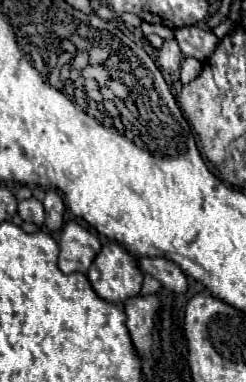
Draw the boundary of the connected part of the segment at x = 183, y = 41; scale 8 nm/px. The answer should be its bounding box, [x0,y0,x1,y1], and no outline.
[176,26,218,62]

